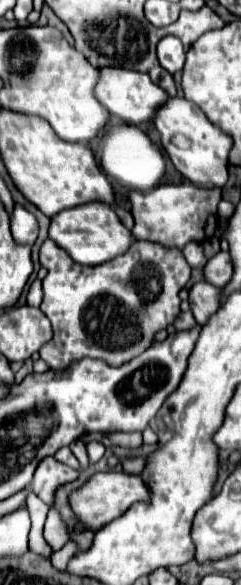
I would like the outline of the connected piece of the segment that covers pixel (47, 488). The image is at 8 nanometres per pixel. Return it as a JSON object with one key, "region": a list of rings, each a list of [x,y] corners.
{"region":[[[45,456],[39,462],[39,468],[33,474],[33,482],[31,482],[31,490],[45,502],[45,504],[53,504],[53,494],[55,488],[65,484],[65,482],[73,482],[79,476],[79,470],[73,470],[71,466],[55,460],[53,456]]]}

